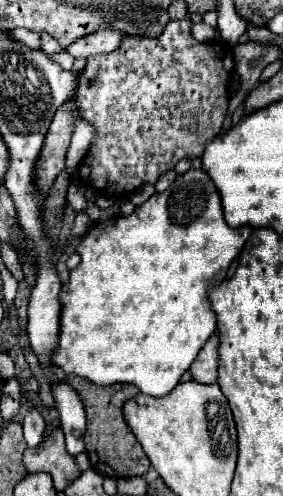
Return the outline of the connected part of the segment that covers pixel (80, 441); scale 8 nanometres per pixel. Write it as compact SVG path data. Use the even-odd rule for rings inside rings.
M54 380L52 382L52 396L56 402L56 410L60 414L60 428L66 436L66 450L68 454L76 456L84 452L84 434L86 434L86 412L78 392L68 384Z

